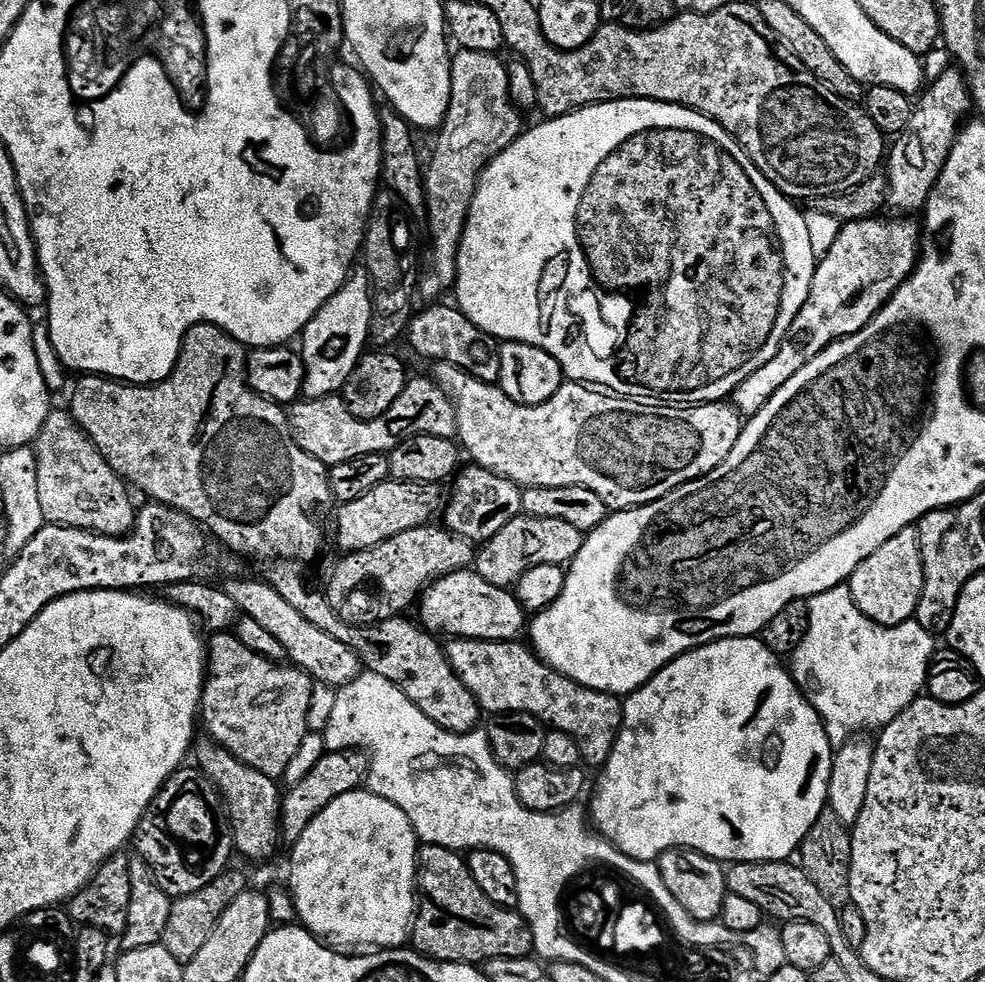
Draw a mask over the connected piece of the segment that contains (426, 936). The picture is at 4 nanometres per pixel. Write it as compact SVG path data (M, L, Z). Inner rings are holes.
M420 844L416 854L416 915L412 922L410 933L410 944L420 955L429 957L434 960L443 960L445 964L470 964L473 966L482 966L488 960L497 960L498 958L528 958L534 952L534 934L526 922L526 918L521 916L516 908L503 908L498 906L474 882L474 874L470 874L467 859L461 853L450 850L446 846L434 846L433 844Z

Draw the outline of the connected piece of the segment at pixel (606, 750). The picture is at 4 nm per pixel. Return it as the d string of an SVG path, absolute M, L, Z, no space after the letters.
M539 658L532 660L476 660L472 664L470 687L481 709L488 714L519 714L538 718L549 729L570 734L578 742L581 761L589 769L603 769L614 750L620 727L624 721L624 705L619 695L611 692L596 692L581 684L575 684L562 673L555 672L549 664Z

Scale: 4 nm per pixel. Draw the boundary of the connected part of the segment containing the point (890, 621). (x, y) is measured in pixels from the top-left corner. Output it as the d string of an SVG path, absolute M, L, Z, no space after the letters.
M910 527L894 534L890 542L878 546L878 550L874 550L874 554L870 554L870 558L866 558L858 570L854 570L846 583L858 610L862 610L866 618L893 628L915 617L918 598L922 598L923 581L920 534L915 527Z

